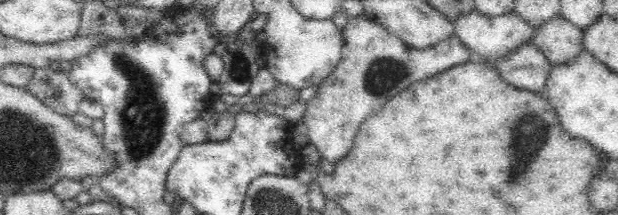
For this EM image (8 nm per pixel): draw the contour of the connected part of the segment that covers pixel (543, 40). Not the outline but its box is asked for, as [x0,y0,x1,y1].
[532,16,584,65]

